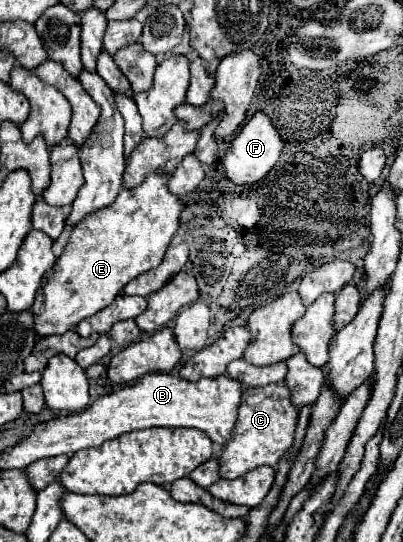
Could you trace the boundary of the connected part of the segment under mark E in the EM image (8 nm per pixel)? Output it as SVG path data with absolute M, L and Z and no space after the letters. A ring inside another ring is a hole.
M151 173L141 185L133 187L133 189L121 189L119 197L115 199L115 203L111 203L109 207L101 209L99 213L85 217L81 223L75 225L63 255L57 259L57 267L55 271L51 269L45 275L43 281L43 311L34 316L35 331L45 337L45 335L61 335L69 329L73 329L79 321L95 315L97 311L105 309L107 305L113 303L113 299L123 291L123 287L147 273L149 269L155 269L161 261L163 255L175 235L175 231L179 229L179 213L183 211L183 203L179 197L175 197L171 191L167 191L167 181L169 175L161 175L161 173Z

